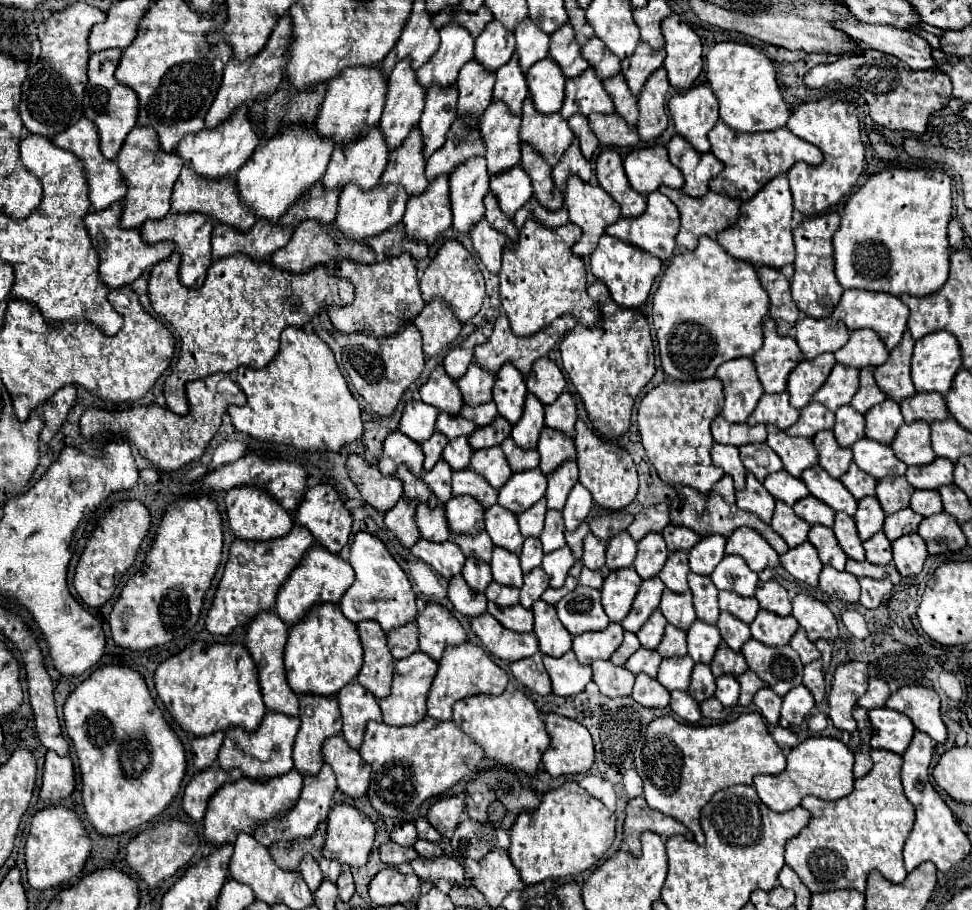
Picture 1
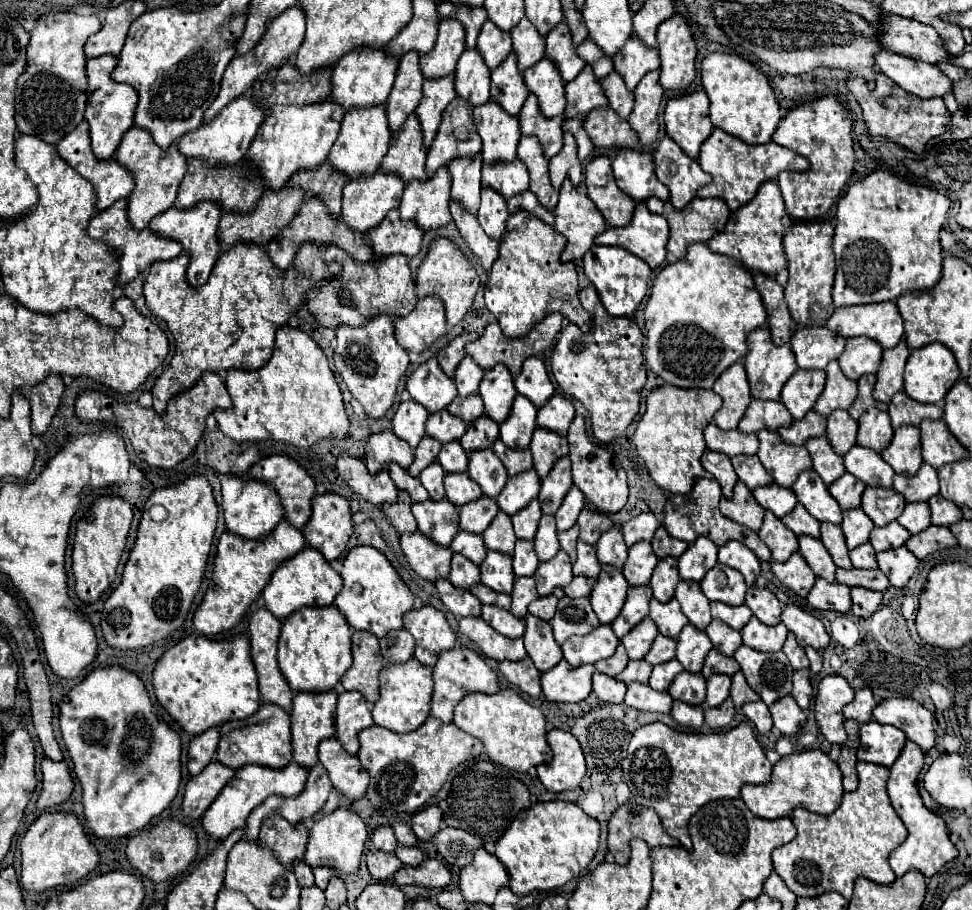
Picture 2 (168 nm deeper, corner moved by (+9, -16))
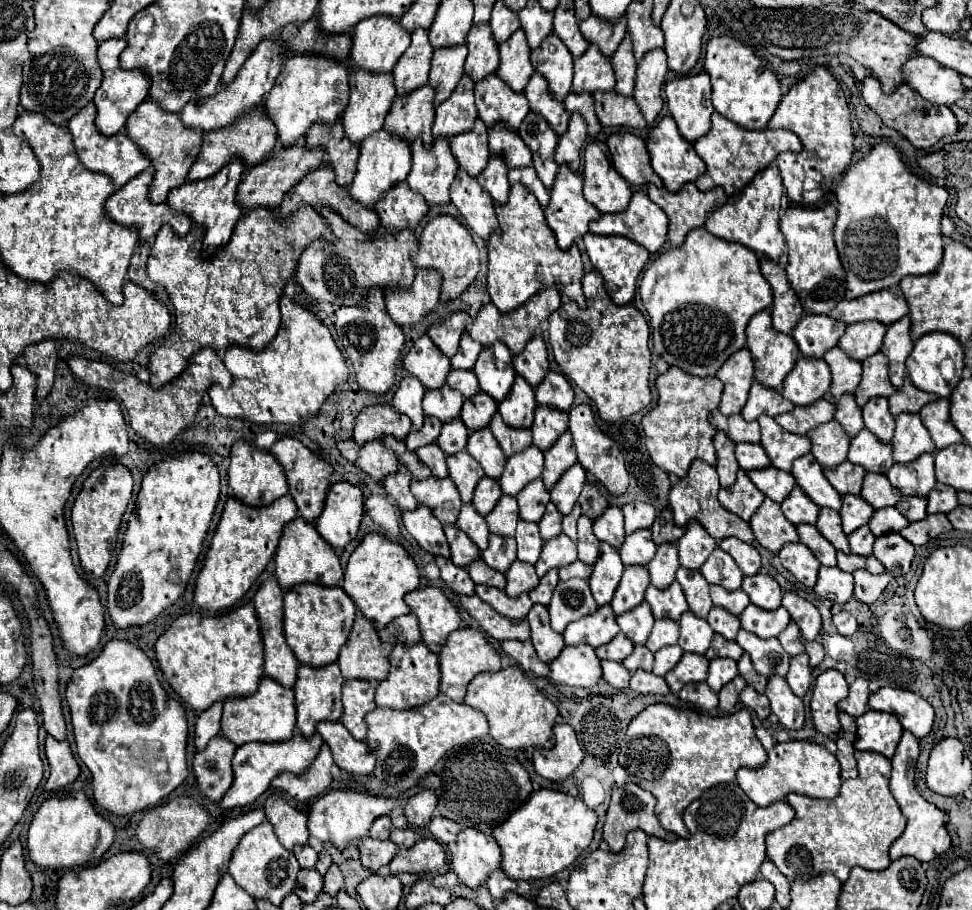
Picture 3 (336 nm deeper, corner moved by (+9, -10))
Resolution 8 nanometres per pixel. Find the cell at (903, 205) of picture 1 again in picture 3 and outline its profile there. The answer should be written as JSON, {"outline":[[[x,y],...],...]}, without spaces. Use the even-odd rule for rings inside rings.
{"outline":[[[881,142],[875,146],[863,160],[851,166],[843,180],[837,184],[837,222],[835,222],[835,246],[845,268],[847,288],[845,298],[853,300],[883,288],[897,286],[909,274],[931,274],[943,258],[943,234],[941,234],[941,216],[947,204],[947,190],[937,184],[929,184],[915,174],[911,174],[899,160],[899,152],[893,144]]]}

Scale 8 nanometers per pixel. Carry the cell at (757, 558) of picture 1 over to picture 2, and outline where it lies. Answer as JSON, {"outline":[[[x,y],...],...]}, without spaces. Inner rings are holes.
{"outline":[[[727,542],[727,544],[723,544],[719,548],[719,562],[739,570],[743,574],[747,586],[753,586],[755,578],[761,572],[759,558],[743,542]]]}

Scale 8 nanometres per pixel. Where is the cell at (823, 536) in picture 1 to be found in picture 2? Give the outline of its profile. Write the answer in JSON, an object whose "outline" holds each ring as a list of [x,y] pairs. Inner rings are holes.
{"outline":[[[799,536],[799,552],[803,554],[803,558],[807,560],[807,564],[811,566],[811,570],[825,578],[825,580],[835,580],[835,564],[827,552],[827,548],[823,546],[821,540],[811,538],[811,536]]]}

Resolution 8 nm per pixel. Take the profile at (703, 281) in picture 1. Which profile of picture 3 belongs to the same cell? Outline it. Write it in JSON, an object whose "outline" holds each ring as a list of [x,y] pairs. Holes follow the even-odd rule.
{"outline":[[[705,228],[691,230],[681,248],[663,252],[643,274],[639,294],[647,314],[651,316],[653,350],[669,364],[677,366],[693,376],[709,378],[721,368],[721,364],[745,346],[745,328],[753,314],[765,310],[773,302],[769,282],[759,270],[757,254],[749,248],[733,242],[719,240]]]}

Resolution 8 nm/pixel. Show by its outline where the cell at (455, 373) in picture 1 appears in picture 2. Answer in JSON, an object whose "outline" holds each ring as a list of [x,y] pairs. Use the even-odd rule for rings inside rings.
{"outline":[[[463,332],[459,336],[455,336],[443,350],[439,350],[437,358],[439,358],[439,366],[443,368],[443,372],[447,376],[453,378],[453,372],[457,368],[457,364],[463,360],[465,356],[465,344],[471,340],[477,340],[479,334],[477,332]]]}

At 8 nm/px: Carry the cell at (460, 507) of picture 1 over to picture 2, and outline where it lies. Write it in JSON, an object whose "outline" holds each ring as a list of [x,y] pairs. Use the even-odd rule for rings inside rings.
{"outline":[[[481,496],[479,500],[473,500],[465,506],[461,506],[461,522],[459,528],[467,530],[467,532],[485,532],[485,528],[493,522],[493,518],[497,516],[499,506],[495,500]]]}

